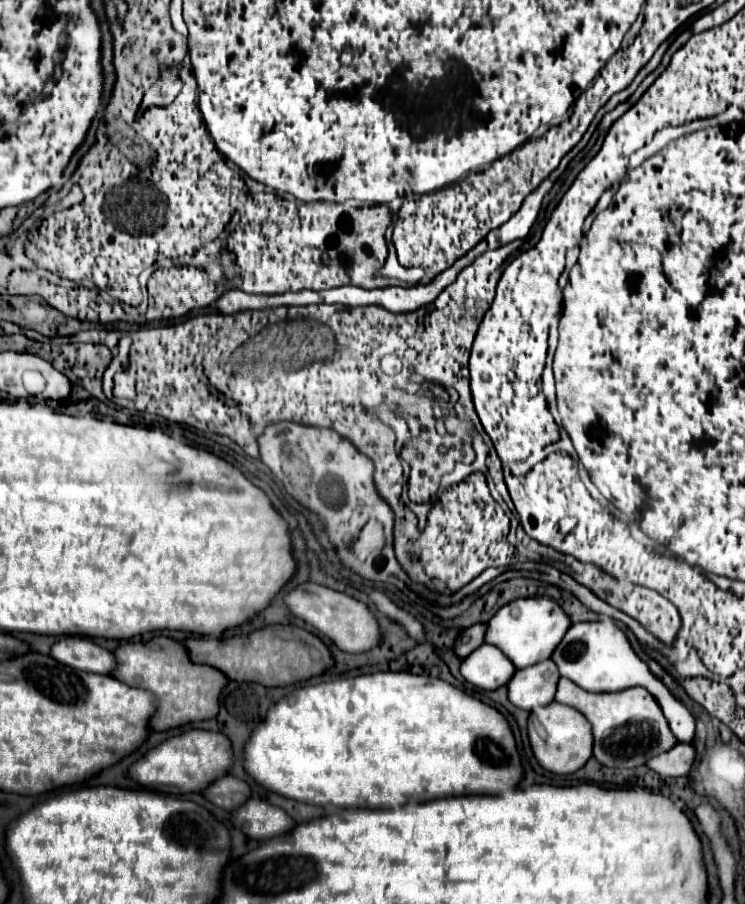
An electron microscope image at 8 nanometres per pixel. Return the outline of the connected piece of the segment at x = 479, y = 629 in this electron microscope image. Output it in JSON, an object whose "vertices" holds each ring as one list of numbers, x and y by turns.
{"vertices":[[477,623,473,627,463,629,457,643,455,643,455,653,461,659,471,655,481,643,485,643,485,631,487,631,487,623]]}

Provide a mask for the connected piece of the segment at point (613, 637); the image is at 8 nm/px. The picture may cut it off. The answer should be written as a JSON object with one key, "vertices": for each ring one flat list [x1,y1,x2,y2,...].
{"vertices":[[591,621,591,623,571,625,551,659,557,663,559,673,563,677,571,679,585,691,621,691,621,689,635,687,635,685,649,689,649,693,653,693,657,697,657,703,661,705,661,709,673,729,673,735,679,741,693,741,695,717,677,697,671,695,671,691,665,687,665,683,651,673,649,665,637,657,627,635,613,621]]}

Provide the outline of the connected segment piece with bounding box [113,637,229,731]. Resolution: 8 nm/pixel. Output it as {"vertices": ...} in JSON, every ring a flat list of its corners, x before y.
{"vertices":[[155,637,147,643,121,643,115,651,117,669,113,675,131,685,153,691,159,699,159,709,151,719,155,731,169,731,193,721,207,721,219,713,219,695,229,683,223,671,211,665,195,665,183,643,169,637]]}

